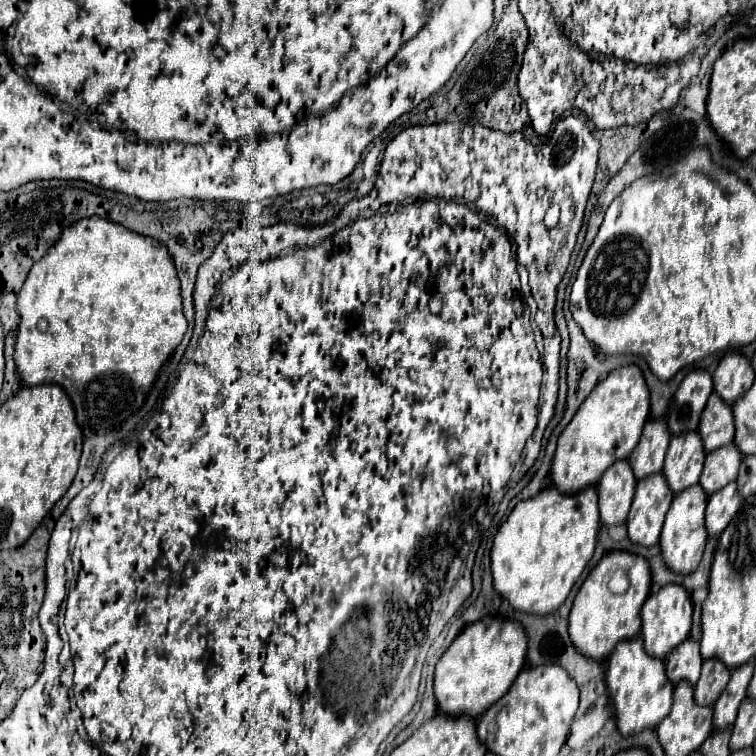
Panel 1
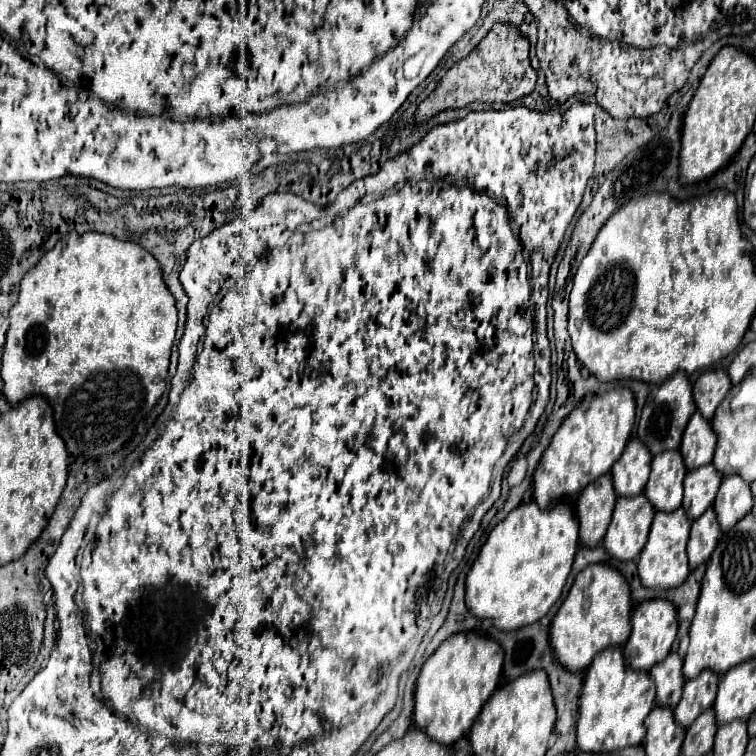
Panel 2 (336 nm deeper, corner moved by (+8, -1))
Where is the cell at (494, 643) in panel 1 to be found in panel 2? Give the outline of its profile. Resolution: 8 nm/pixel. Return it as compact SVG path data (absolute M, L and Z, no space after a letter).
M456 633L446 639L424 663L414 695L414 723L418 729L442 743L454 745L468 735L474 719L478 717L484 701L494 693L502 673L504 651L488 637L476 633Z

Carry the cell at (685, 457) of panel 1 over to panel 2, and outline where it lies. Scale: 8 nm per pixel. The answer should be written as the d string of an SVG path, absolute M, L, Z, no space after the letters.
M664 451L652 459L652 473L644 495L656 511L674 511L682 505L682 481L686 467L680 453Z

